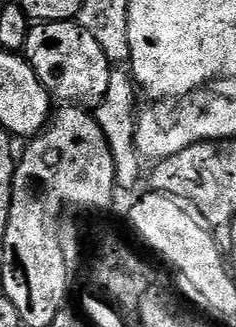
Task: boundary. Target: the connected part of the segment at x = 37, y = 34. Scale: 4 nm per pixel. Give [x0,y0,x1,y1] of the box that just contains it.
[22,20,114,111]

